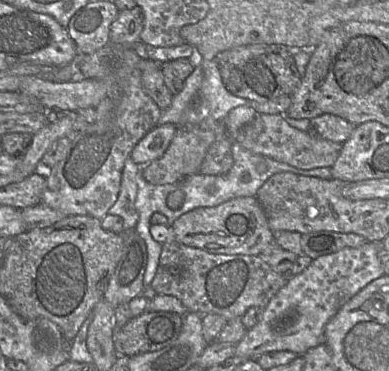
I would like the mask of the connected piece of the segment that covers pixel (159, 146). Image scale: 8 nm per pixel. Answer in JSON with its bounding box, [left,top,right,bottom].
[130,123,177,167]

